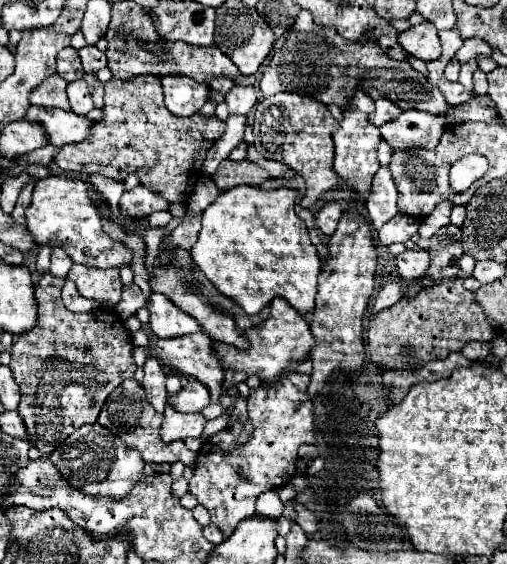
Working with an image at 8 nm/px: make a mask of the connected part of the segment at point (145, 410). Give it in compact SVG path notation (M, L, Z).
M126 379L120 387L116 387L102 411L100 411L100 417L98 417L98 423L104 425L108 431L114 431L122 443L126 443L126 447L134 447L144 461L154 461L154 463L174 463L178 461L180 453L184 455L184 451L178 451L176 445L184 445L184 441L174 441L174 443L162 443L162 437L160 437L160 425L162 425L162 419L164 415L154 411L154 407L150 407L150 403L146 399L142 399L142 385L136 381L136 379Z

